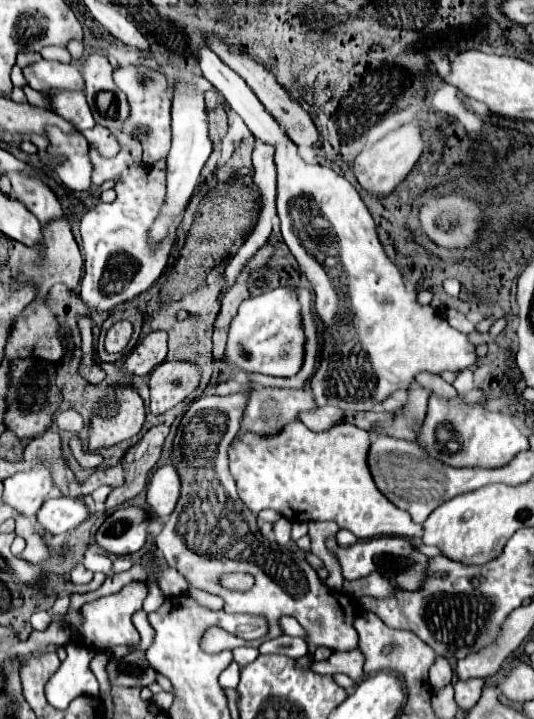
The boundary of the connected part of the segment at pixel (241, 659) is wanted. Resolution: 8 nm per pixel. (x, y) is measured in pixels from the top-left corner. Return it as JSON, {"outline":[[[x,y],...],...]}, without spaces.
{"outline":[[[248,646],[234,648],[234,650],[232,650],[232,654],[234,654],[234,660],[238,662],[238,666],[240,666],[240,668],[244,668],[246,664],[250,664],[250,662],[252,662],[252,660],[258,656],[258,650],[254,650],[250,656],[248,656],[248,650],[250,650]]]}

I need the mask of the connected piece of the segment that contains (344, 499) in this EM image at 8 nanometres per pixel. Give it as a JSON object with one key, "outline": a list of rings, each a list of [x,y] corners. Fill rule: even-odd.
{"outline":[[[292,422],[292,426],[288,424],[276,436],[260,438],[252,432],[244,434],[228,450],[230,472],[238,484],[242,502],[252,512],[272,508],[290,522],[332,520],[358,538],[422,536],[424,528],[414,524],[408,512],[396,508],[374,486],[366,466],[368,446],[370,432],[352,424],[338,424],[316,434],[302,422]]]}

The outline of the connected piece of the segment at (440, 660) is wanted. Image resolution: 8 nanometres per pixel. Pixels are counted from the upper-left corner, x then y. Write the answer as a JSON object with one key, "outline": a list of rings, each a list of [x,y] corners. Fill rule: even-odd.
{"outline":[[[436,656],[434,666],[430,668],[430,684],[434,690],[446,686],[452,680],[452,666],[444,656]]]}

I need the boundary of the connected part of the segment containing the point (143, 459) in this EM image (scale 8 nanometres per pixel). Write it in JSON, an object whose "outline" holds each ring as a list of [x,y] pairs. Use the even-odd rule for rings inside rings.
{"outline":[[[152,426],[142,436],[142,440],[132,448],[134,458],[126,458],[126,482],[120,488],[114,488],[110,492],[110,496],[106,500],[108,512],[118,508],[120,504],[124,504],[126,500],[134,498],[136,494],[140,494],[146,488],[148,478],[150,478],[156,462],[160,460],[168,432],[170,432],[168,426]]]}

